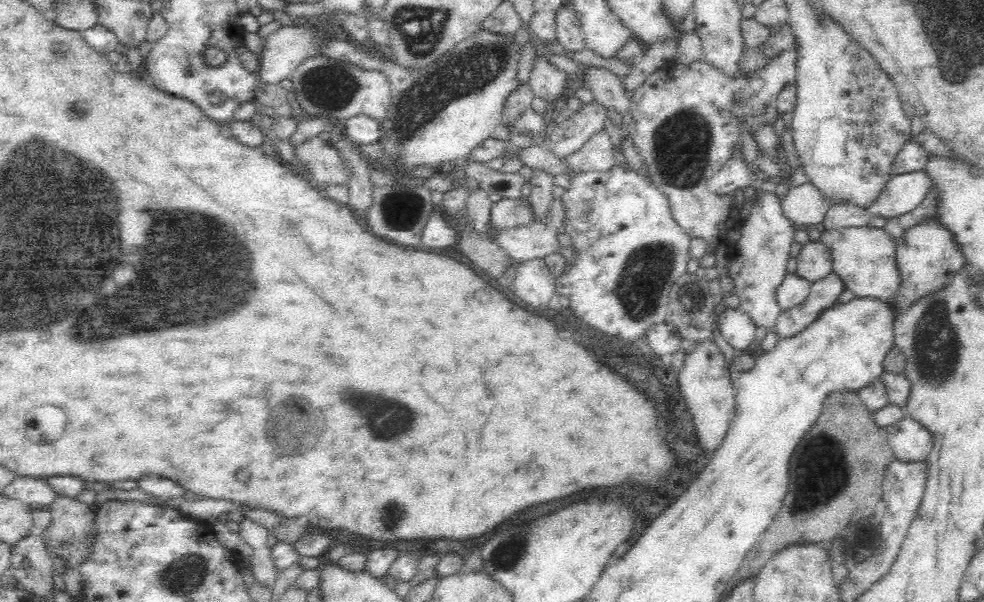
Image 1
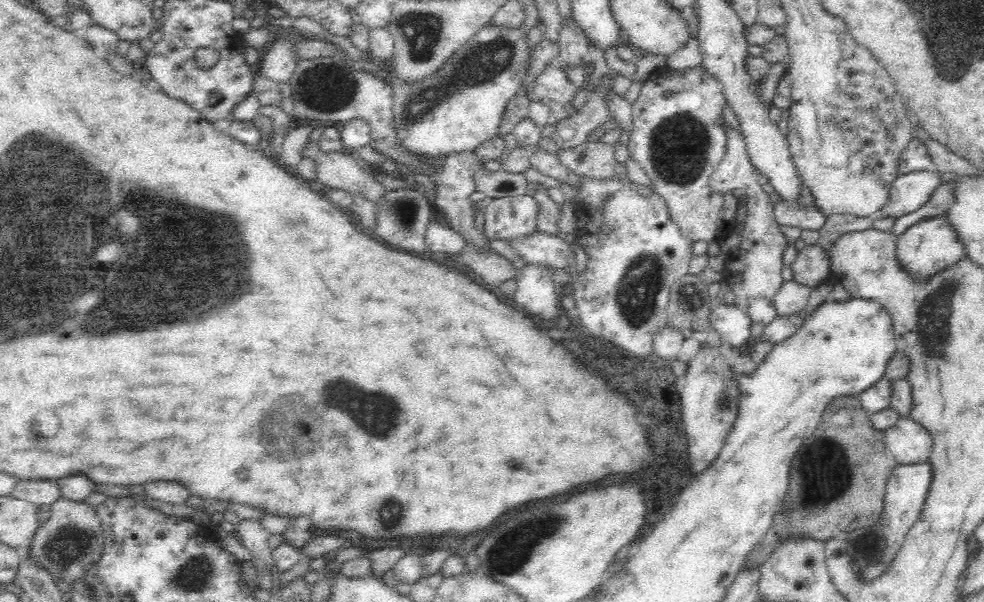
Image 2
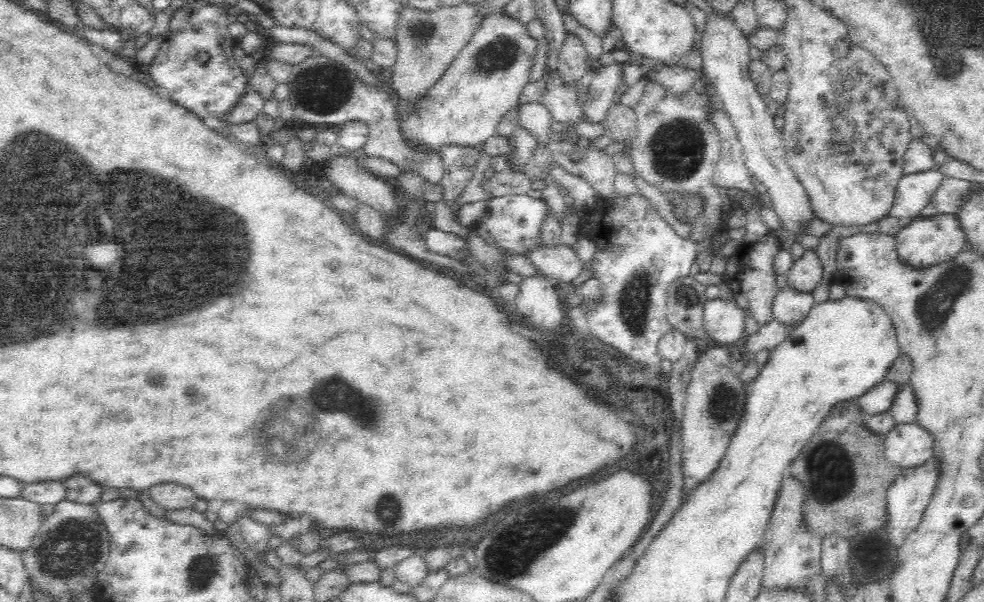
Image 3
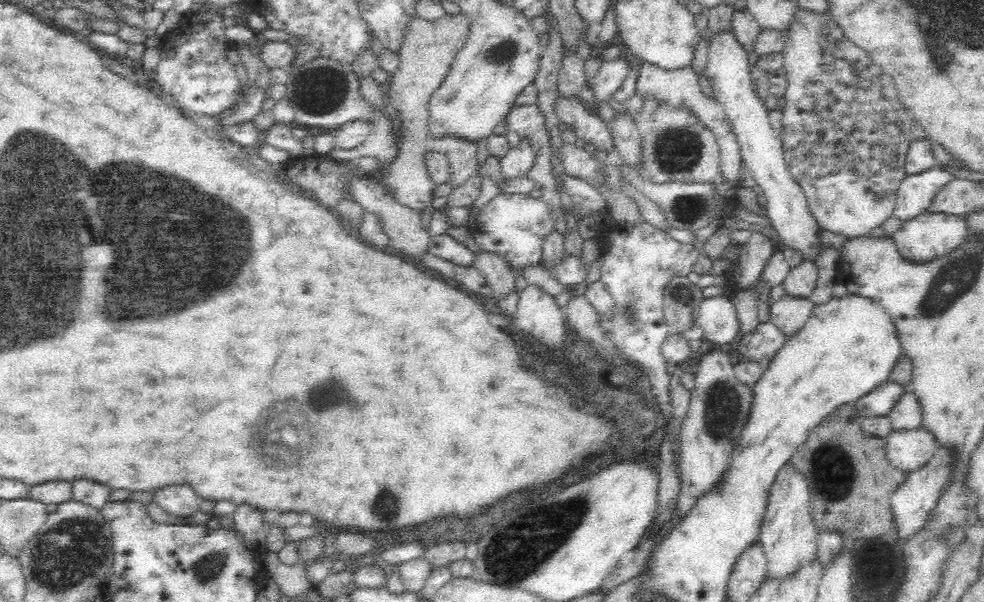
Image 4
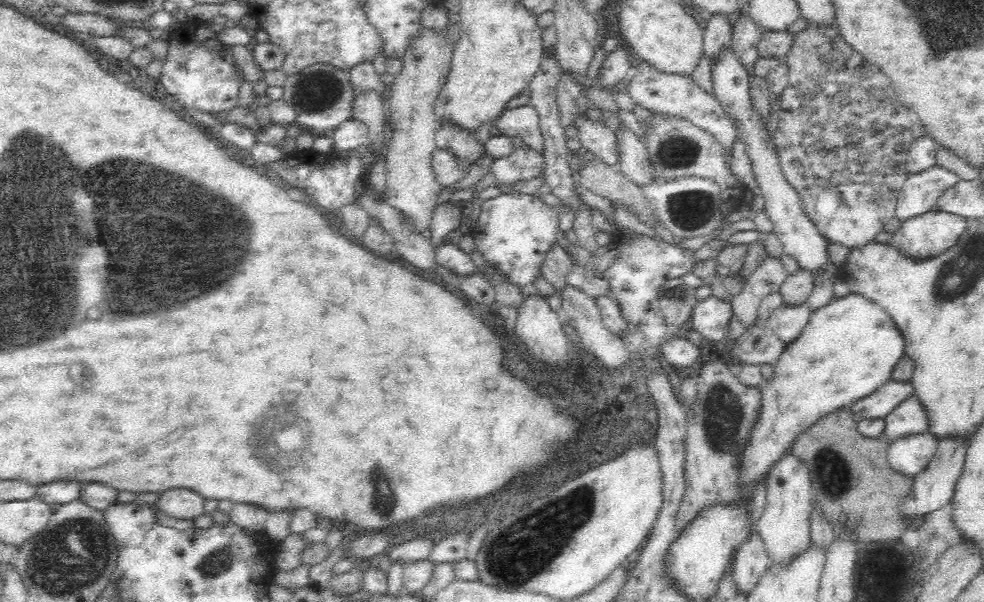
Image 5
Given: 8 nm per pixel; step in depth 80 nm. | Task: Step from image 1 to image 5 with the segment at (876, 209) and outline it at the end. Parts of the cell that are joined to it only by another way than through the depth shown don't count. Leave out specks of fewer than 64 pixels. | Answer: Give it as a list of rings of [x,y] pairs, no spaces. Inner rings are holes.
[[[938,165],[924,172],[909,174],[896,194],[895,219],[903,222],[932,210],[938,196],[958,179],[954,172]]]

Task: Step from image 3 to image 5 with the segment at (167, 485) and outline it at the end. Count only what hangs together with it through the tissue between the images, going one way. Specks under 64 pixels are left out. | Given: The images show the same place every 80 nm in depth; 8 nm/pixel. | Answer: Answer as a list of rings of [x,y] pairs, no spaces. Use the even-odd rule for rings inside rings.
[[[168,488],[159,493],[160,498],[155,502],[154,508],[167,516],[193,520],[203,514],[204,499],[190,488]]]

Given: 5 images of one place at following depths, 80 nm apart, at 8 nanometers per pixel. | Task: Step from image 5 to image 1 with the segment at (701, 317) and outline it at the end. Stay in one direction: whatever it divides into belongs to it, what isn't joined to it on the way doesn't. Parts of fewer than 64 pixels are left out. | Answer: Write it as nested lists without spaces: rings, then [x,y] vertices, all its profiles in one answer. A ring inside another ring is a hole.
[[[728,309],[718,317],[719,330],[727,344],[736,352],[748,352],[755,342],[757,326],[739,309]]]

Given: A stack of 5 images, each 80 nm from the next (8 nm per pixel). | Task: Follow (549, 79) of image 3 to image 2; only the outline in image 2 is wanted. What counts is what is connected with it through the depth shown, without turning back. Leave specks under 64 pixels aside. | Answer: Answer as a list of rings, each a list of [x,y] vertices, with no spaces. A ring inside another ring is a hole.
[[[548,64],[534,76],[533,101],[544,103],[553,115],[553,121],[566,117],[565,109],[575,98],[577,89],[568,81],[558,64]]]

